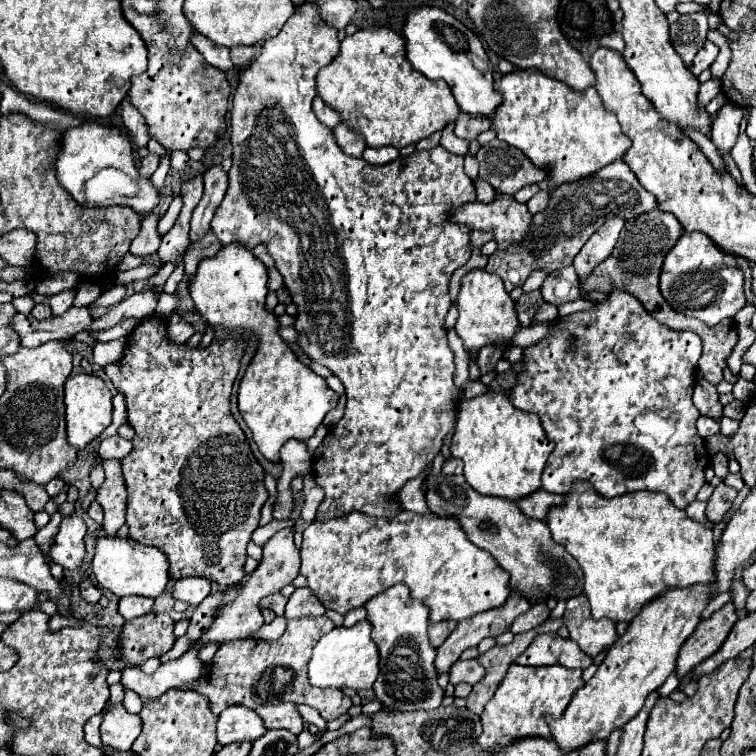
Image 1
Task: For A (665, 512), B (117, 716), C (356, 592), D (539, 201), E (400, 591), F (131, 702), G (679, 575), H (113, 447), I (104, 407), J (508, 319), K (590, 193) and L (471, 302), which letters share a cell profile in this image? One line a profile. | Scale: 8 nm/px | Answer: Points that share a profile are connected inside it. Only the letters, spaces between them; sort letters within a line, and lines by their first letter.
A G
B
C
D
E
F
H
I
J L
K

